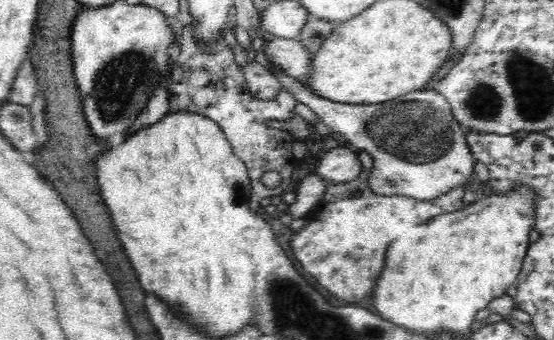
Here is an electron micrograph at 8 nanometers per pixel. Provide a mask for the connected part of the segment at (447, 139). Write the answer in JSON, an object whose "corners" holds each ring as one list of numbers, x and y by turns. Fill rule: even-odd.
{"corners":[[269,65,268,70,278,78,283,89,309,106,341,140,373,157,368,186,375,194,433,200,459,186,465,188,476,172,479,163,470,151,466,131,455,120,447,99,435,89,415,90,392,98,387,104,340,103,317,95,305,80,286,75,280,68]]}

